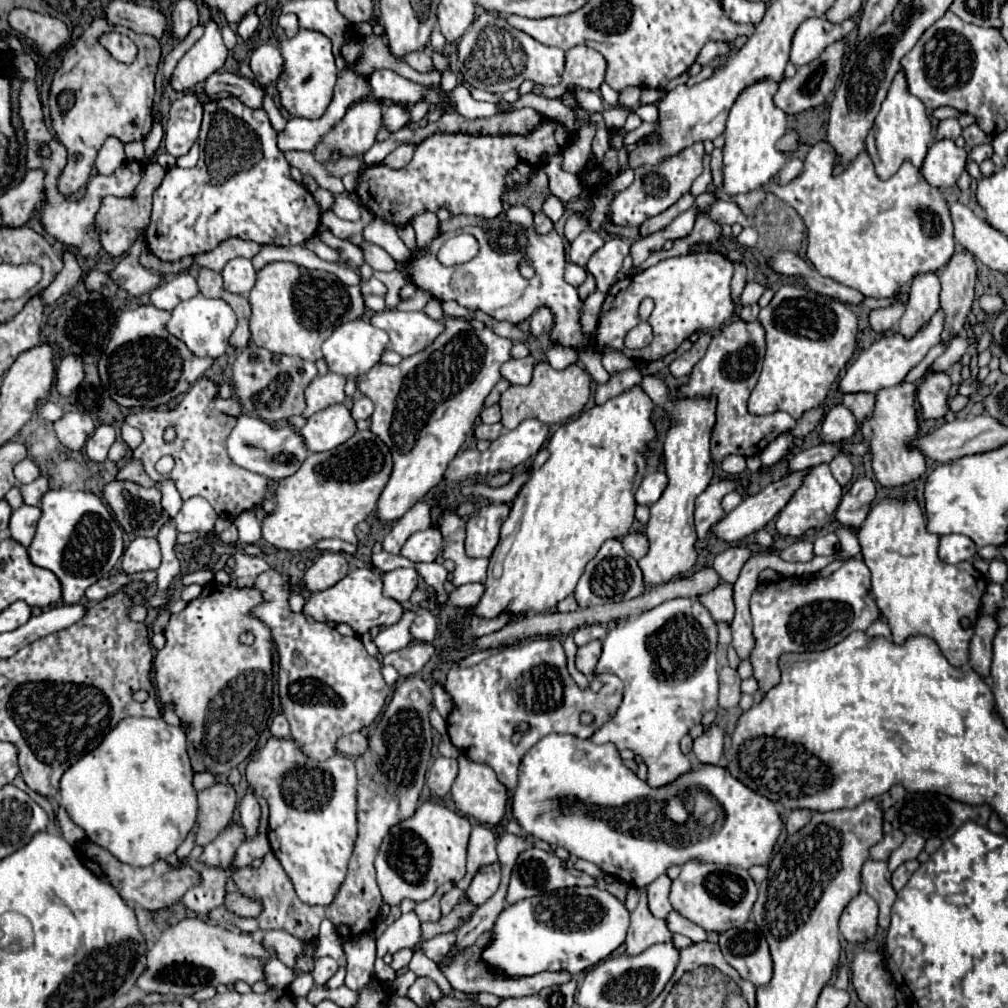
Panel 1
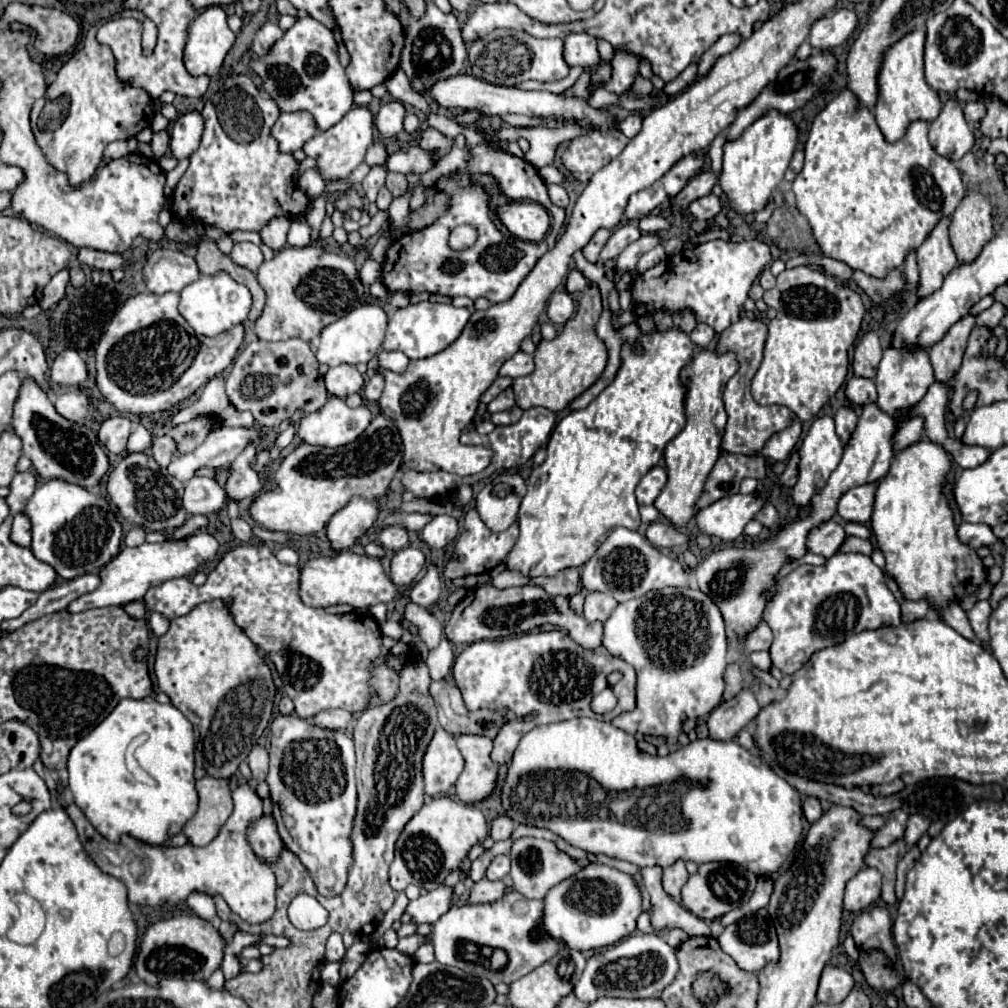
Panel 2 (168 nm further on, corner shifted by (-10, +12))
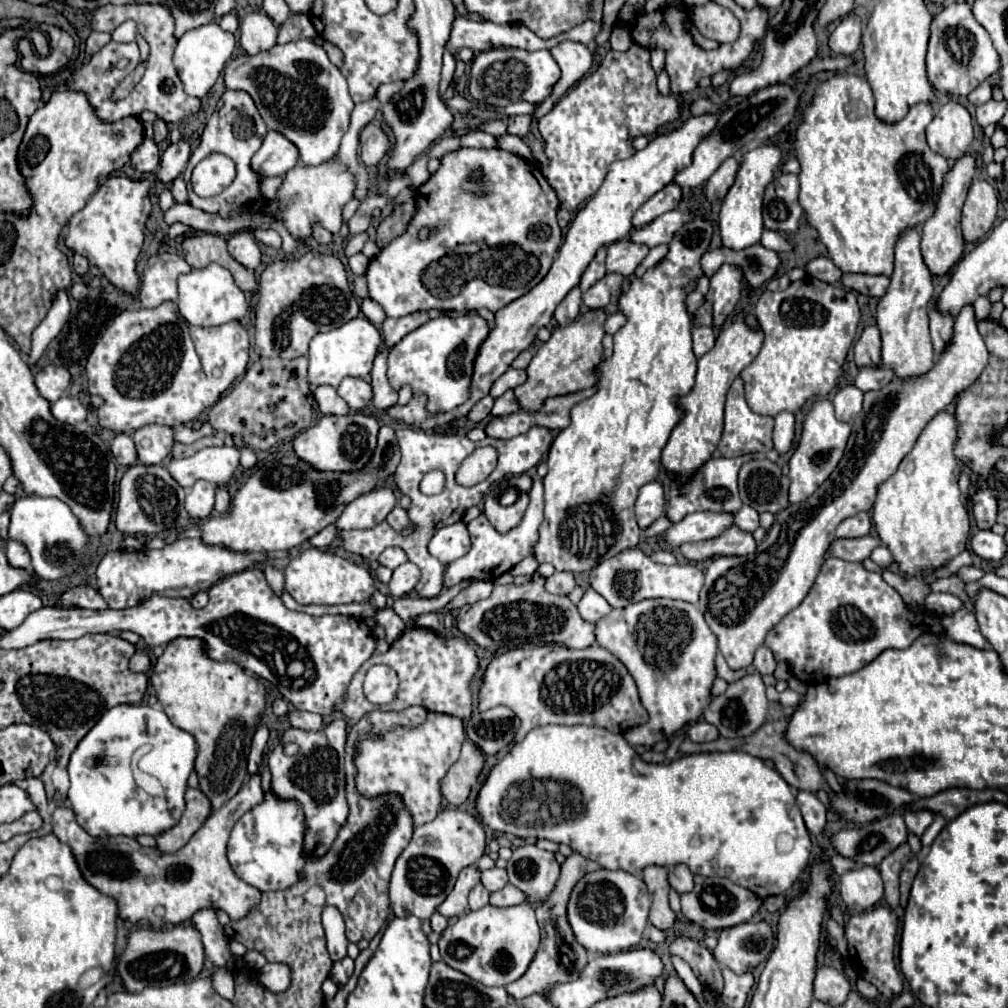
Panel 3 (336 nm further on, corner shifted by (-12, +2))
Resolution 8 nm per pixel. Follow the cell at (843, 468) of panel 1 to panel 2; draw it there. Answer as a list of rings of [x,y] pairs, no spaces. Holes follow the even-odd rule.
[[[842,407],[836,413],[834,421],[836,421],[836,433],[838,433],[838,437],[842,437],[842,443],[846,447],[850,441],[850,433],[854,433],[854,425],[858,423],[858,415],[852,407]]]

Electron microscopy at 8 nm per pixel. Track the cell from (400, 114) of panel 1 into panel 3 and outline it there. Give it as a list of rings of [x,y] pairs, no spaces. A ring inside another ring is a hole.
[[[370,123],[360,131],[360,153],[358,153],[358,157],[366,167],[378,165],[378,161],[386,155],[388,147],[390,147],[390,141],[388,141],[388,135],[382,131],[382,127]]]

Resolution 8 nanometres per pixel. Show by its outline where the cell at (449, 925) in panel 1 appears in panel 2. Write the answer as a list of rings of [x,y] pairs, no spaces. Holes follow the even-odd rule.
[[[482,879],[478,883],[474,883],[474,887],[470,889],[468,895],[468,905],[478,905],[478,903],[492,903],[496,899],[500,899],[504,895],[504,883],[502,881],[488,881]]]

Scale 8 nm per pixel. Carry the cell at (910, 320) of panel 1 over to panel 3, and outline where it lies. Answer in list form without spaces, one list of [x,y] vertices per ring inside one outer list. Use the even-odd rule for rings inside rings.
[[[964,153],[960,159],[956,159],[948,173],[944,175],[944,183],[942,183],[942,193],[940,199],[936,203],[936,211],[934,215],[922,225],[922,255],[924,255],[924,263],[928,265],[928,269],[934,275],[944,275],[952,269],[952,265],[956,261],[960,261],[962,251],[964,251],[964,237],[960,231],[960,215],[962,215],[962,205],[968,193],[970,183],[976,177],[976,157],[972,153]]]

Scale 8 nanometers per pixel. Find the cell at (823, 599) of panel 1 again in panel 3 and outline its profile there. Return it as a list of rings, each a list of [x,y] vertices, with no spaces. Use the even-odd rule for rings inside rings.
[[[836,557],[824,559],[820,573],[816,577],[816,583],[812,585],[810,593],[804,597],[804,601],[792,609],[766,637],[766,647],[774,653],[776,661],[786,661],[800,681],[806,685],[820,683],[828,677],[842,677],[852,671],[858,671],[860,667],[868,665],[876,655],[880,655],[886,649],[906,649],[910,647],[920,635],[932,633],[932,635],[946,635],[954,643],[972,645],[976,649],[990,649],[990,643],[984,639],[984,635],[978,629],[976,617],[966,607],[960,607],[952,615],[936,617],[932,613],[914,613],[898,595],[896,589],[892,589],[880,573],[870,573],[864,569],[862,563],[848,563]]]

